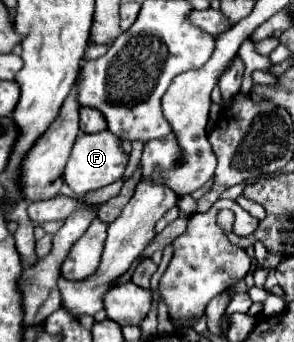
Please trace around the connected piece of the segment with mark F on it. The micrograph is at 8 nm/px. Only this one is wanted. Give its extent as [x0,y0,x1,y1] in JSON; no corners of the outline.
[63,130,127,196]

